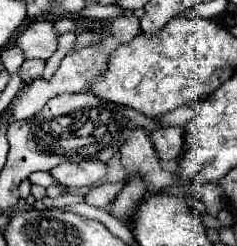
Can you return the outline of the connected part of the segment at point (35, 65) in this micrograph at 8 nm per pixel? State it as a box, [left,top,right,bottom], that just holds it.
[20,60,46,82]

